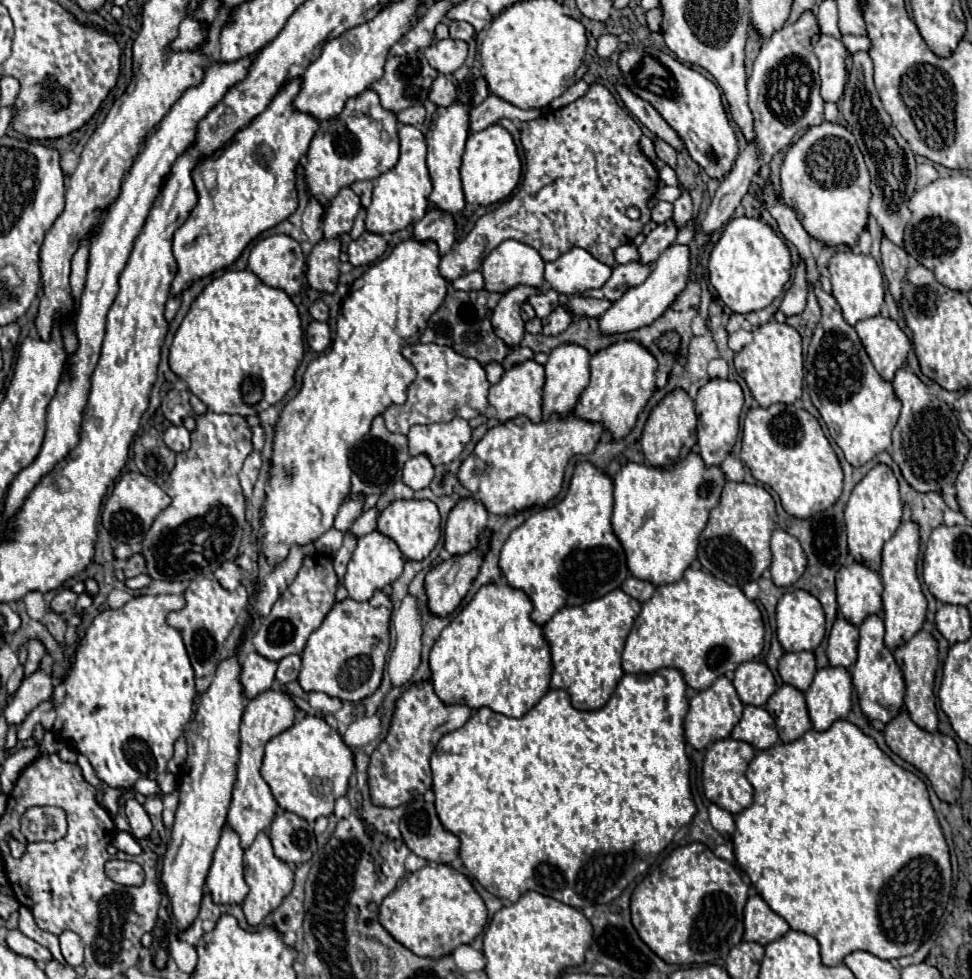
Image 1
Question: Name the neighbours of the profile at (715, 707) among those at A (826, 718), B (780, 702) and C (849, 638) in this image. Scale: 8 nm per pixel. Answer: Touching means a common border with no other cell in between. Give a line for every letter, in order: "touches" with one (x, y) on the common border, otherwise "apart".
A: apart
B: apart
C: apart

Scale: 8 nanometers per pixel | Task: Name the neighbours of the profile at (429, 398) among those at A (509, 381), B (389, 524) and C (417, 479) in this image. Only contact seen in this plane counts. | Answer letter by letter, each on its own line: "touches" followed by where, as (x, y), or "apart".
A: touches (487, 397)
B: apart
C: apart

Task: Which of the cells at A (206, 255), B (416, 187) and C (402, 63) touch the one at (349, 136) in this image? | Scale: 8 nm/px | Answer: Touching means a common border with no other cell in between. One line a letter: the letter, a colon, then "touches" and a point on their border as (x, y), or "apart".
A: touches (311, 140)
B: touches (398, 155)
C: touches (380, 103)

